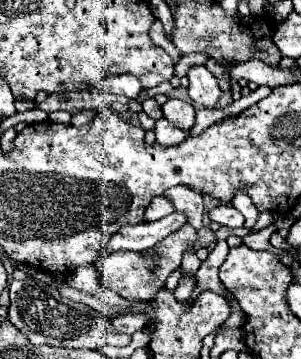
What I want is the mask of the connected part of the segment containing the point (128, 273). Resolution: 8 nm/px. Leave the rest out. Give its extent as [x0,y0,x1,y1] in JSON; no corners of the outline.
[94,224,198,302]

